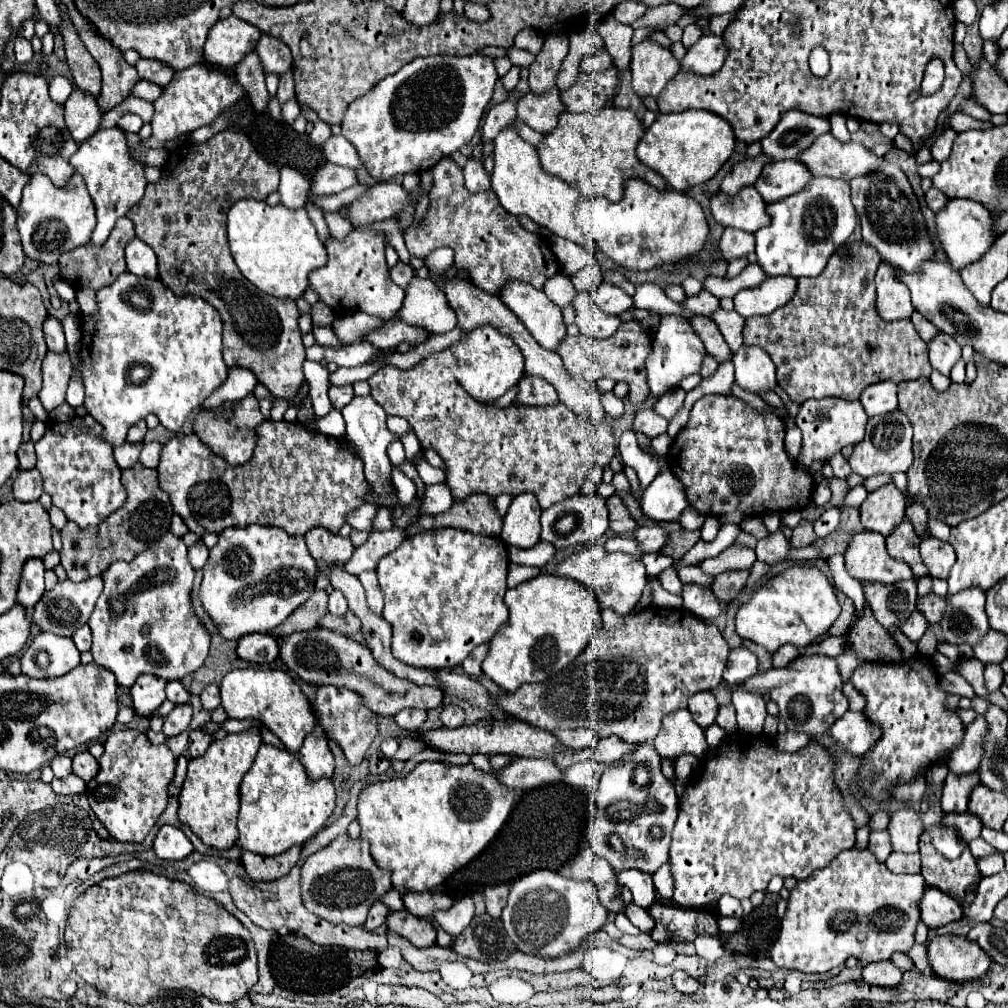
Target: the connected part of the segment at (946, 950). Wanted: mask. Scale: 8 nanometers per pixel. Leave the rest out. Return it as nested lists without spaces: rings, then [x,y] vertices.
[[[955,935],[937,937],[927,945],[927,951],[933,971],[945,981],[963,983],[981,979],[993,963],[991,957],[979,949],[979,945]]]

